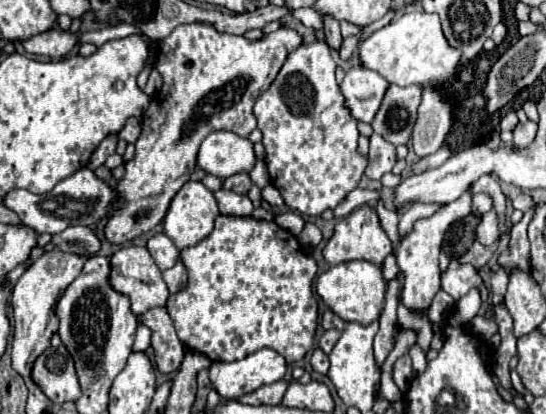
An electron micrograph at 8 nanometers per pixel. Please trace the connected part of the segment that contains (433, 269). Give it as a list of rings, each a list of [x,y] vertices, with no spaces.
[[[469,188],[455,202],[443,204],[429,218],[417,220],[413,230],[411,230],[411,234],[401,238],[401,244],[397,248],[397,266],[399,266],[399,272],[401,272],[401,284],[403,284],[401,298],[403,298],[407,308],[411,308],[411,310],[427,310],[431,306],[433,296],[441,288],[441,282],[439,282],[439,278],[441,278],[441,272],[439,272],[439,252],[441,252],[443,236],[445,236],[447,228],[453,222],[457,222],[457,220],[461,220],[461,218],[471,214],[471,200],[473,200],[473,194],[471,194],[471,188]]]

